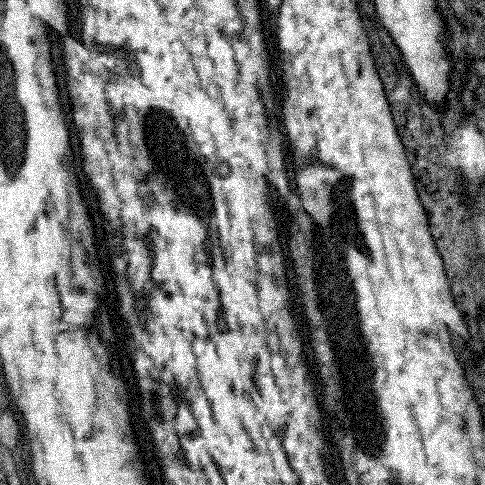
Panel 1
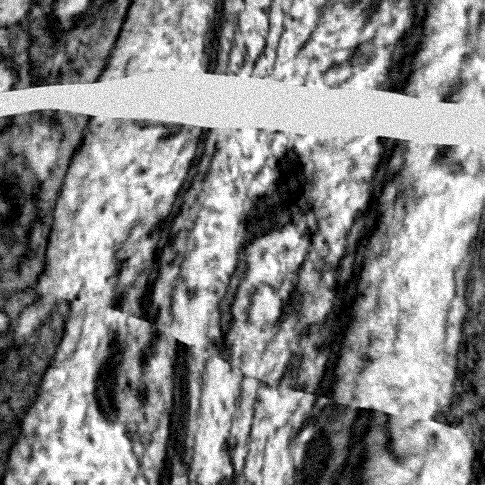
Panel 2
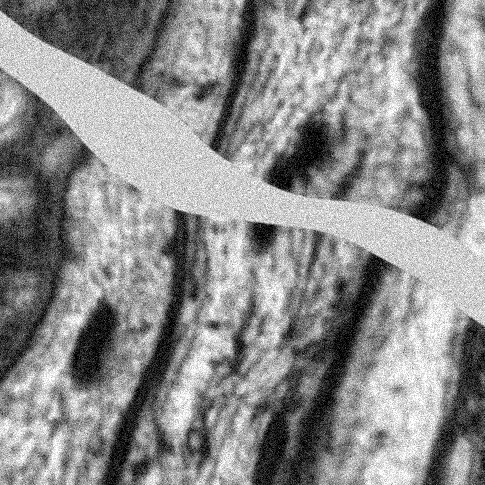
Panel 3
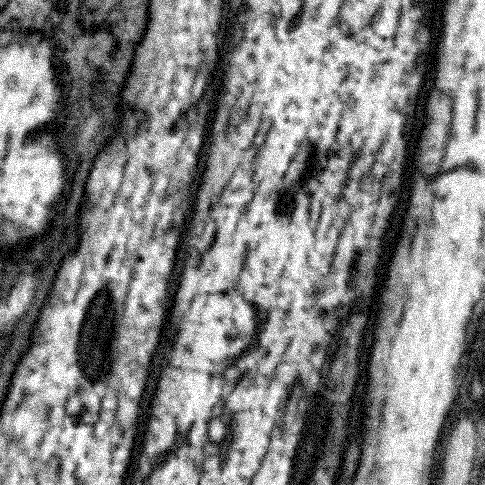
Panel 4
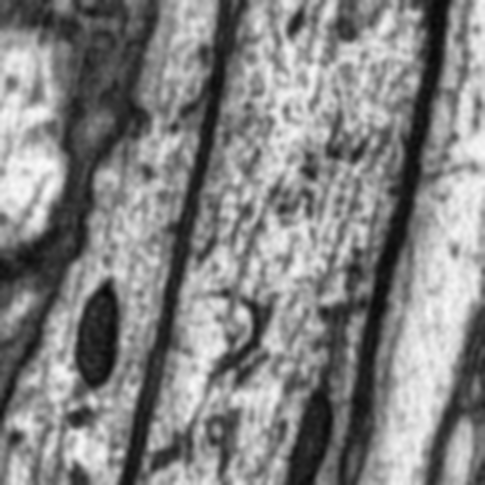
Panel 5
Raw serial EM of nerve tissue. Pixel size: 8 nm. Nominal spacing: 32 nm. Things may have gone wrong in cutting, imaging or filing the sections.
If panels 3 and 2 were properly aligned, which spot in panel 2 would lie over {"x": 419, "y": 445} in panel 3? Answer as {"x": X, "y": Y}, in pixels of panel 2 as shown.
{"x": 461, "y": 446}

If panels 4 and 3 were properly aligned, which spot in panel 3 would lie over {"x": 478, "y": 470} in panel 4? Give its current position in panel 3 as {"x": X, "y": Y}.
{"x": 475, "y": 484}

